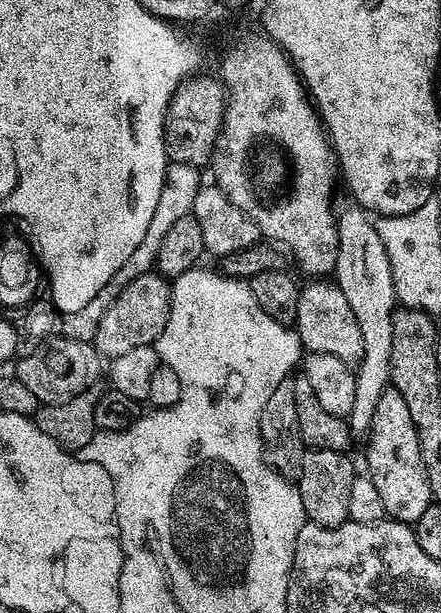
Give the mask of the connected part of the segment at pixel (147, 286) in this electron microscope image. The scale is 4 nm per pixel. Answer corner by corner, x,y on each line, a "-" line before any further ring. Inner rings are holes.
156,273
141,274
133,278
113,298
113,303
101,314
97,322
97,331
91,337
91,346
105,358
121,360
129,356
133,348
139,345
152,346
163,332
169,315
170,291
157,290
159,278

